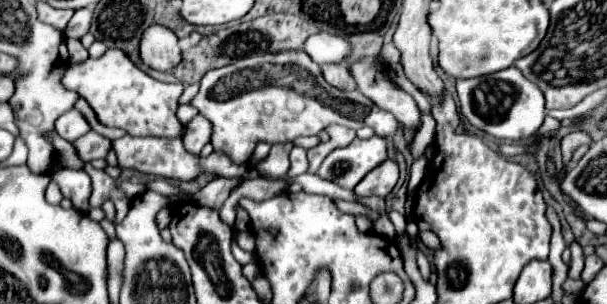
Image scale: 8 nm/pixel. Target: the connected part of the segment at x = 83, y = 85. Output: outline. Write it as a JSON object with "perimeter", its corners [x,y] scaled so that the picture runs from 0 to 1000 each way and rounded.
{"perimeter":[[[193,158],[176,164],[166,191],[147,191],[137,211],[117,211],[107,237],[104,276],[137,316],[157,362],[163,401],[173,414],[203,421],[216,447],[298,454],[301,441],[301,408],[292,388],[301,276],[272,276],[249,257],[245,243],[236,243]]]}

